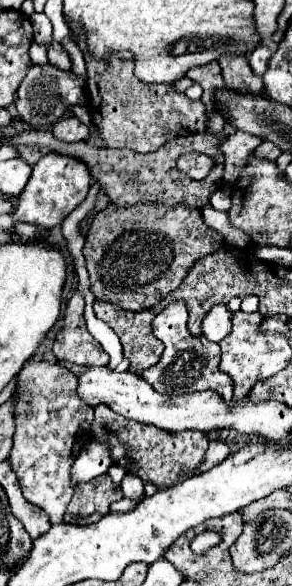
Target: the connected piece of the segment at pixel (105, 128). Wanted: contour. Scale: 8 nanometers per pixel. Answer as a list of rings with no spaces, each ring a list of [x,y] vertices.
[[[80,43],[78,47],[88,69],[88,109],[92,113],[92,123],[100,129],[100,137],[106,147],[126,147],[138,153],[150,153],[162,147],[168,139],[206,131],[206,109],[202,101],[188,99],[186,93],[178,93],[172,85],[140,83],[134,75],[134,65],[130,61],[120,61],[120,55],[112,55],[110,63],[98,63],[98,59],[86,51],[86,43]]]

